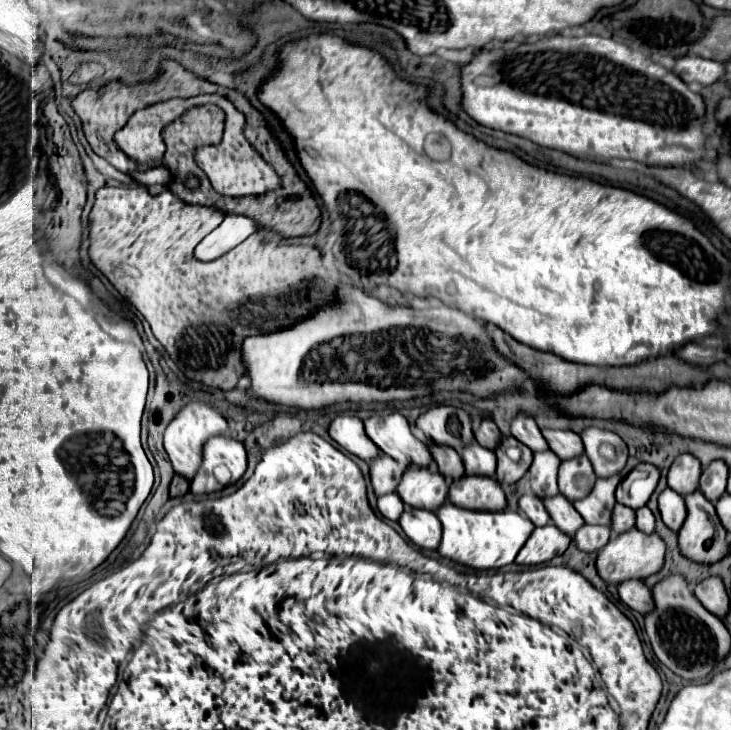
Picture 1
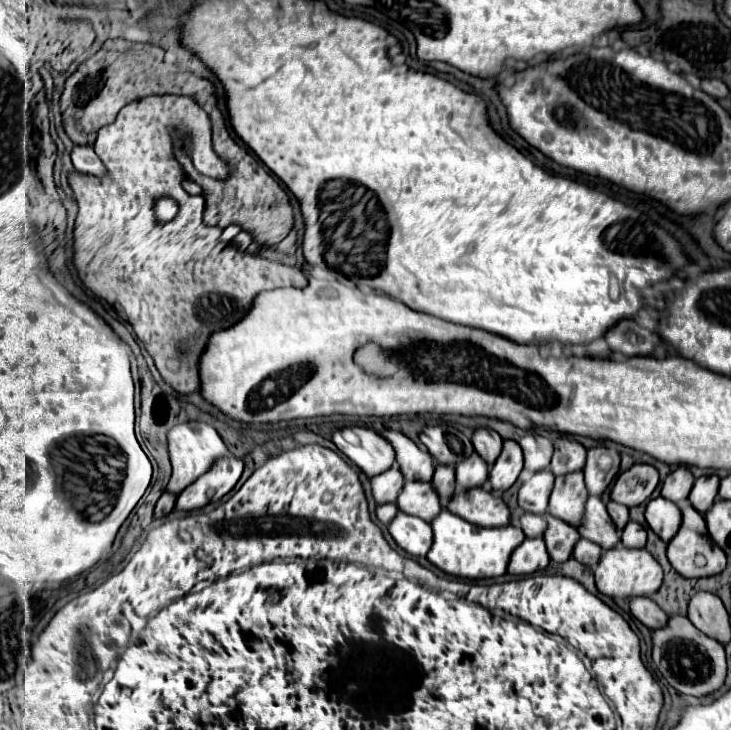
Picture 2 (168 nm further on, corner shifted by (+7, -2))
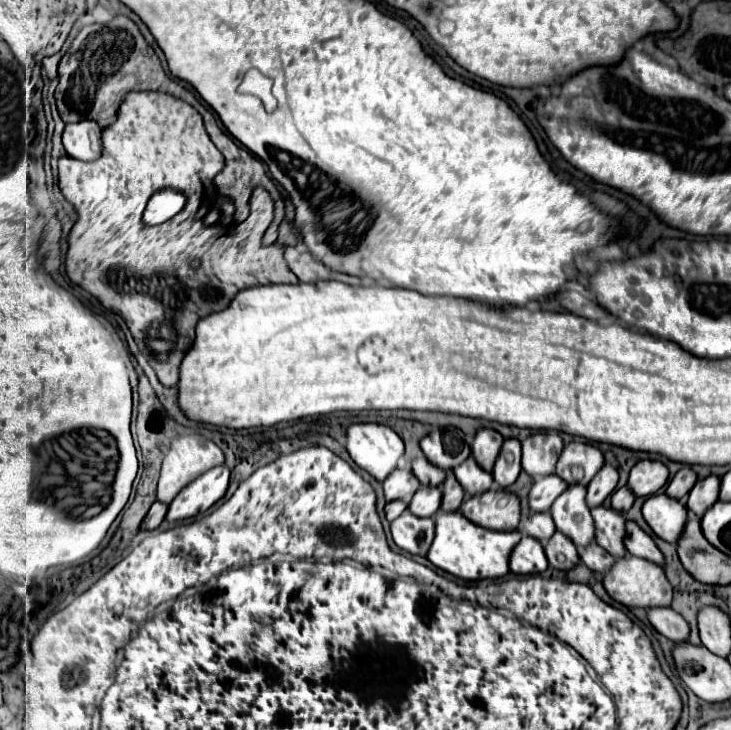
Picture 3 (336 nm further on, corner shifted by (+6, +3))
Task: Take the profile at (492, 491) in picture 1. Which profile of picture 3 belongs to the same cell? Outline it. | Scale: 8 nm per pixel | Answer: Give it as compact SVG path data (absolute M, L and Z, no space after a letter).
M485 491L475 495L461 505L461 513L475 525L493 531L515 531L521 521L519 497L509 491Z

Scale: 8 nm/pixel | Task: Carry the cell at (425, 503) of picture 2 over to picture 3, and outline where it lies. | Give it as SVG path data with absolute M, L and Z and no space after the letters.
M427 487L419 489L415 497L409 503L409 511L417 517L431 517L441 507L441 489L439 487Z

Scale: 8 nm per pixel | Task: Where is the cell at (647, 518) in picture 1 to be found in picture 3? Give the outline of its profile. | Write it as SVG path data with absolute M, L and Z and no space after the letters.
M633 521L627 523L627 537L625 537L625 547L631 555L641 557L645 561L651 561L659 567L665 567L665 557L659 551L659 547L653 543L653 539Z

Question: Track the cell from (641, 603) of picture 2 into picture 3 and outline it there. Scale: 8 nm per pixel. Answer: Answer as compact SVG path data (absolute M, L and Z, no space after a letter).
M657 607L657 609L649 609L647 611L651 625L669 641L673 643L683 643L689 641L689 625L687 621L675 613L673 609L665 609L665 607Z

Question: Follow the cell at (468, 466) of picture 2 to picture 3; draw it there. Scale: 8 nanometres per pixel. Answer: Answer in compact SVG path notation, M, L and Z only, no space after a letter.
M469 457L463 465L455 467L453 469L457 481L463 485L467 497L473 497L473 495L479 495L479 493L485 493L491 489L493 485L493 475L479 469L477 461L473 457Z

